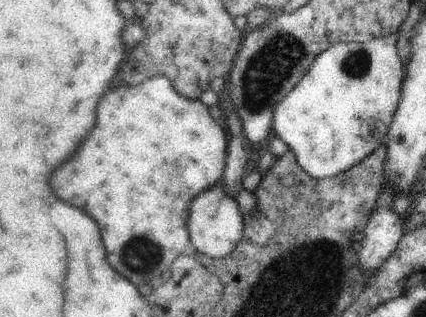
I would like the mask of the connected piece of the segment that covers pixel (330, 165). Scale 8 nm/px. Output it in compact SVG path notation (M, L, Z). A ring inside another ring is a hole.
M393 35L371 39L367 43L341 42L330 47L317 58L307 77L278 107L274 127L276 136L297 153L299 163L313 177L331 179L343 175L379 149L388 137L393 118L400 107L406 75L404 63L397 54L397 40L398 37Z

